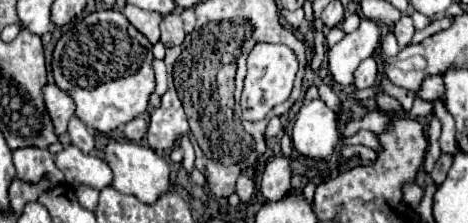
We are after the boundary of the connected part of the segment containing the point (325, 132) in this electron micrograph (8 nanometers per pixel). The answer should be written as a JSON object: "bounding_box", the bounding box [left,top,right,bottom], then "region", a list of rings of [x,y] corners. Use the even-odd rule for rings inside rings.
{"bounding_box":[293,100,339,160],"region":[[[323,100],[305,102],[293,124],[293,144],[299,154],[327,160],[339,142],[337,114]]]}

